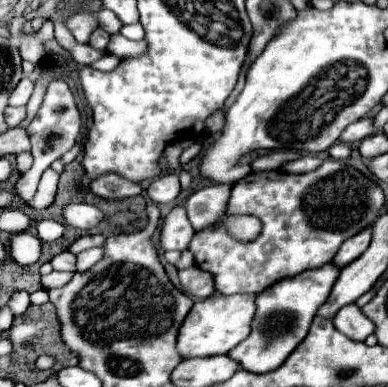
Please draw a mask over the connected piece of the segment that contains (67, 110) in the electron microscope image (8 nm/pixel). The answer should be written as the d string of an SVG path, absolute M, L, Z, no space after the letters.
M56 79L48 85L46 93L44 93L44 101L36 113L36 117L32 119L32 123L26 127L28 131L28 137L32 141L32 155L34 155L34 165L30 171L22 173L18 183L16 183L16 193L26 201L30 203L34 193L36 193L36 187L38 187L38 181L42 177L42 173L52 165L52 161L60 159L78 139L78 133L80 133L80 113L78 113L78 107L74 103L74 95L70 91L70 87L62 81L62 79Z

